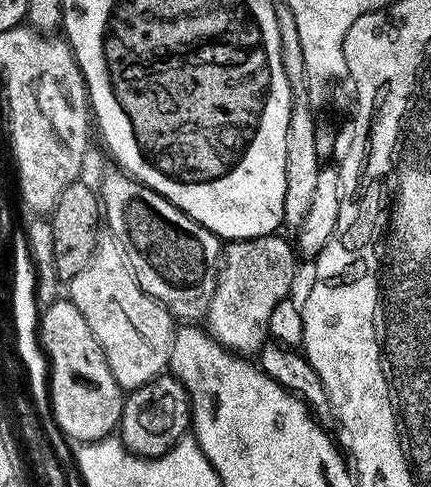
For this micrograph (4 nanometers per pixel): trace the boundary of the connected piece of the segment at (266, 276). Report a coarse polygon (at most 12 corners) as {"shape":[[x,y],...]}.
{"shape":[[274,233],[224,244],[207,330],[260,352],[299,259]]}

